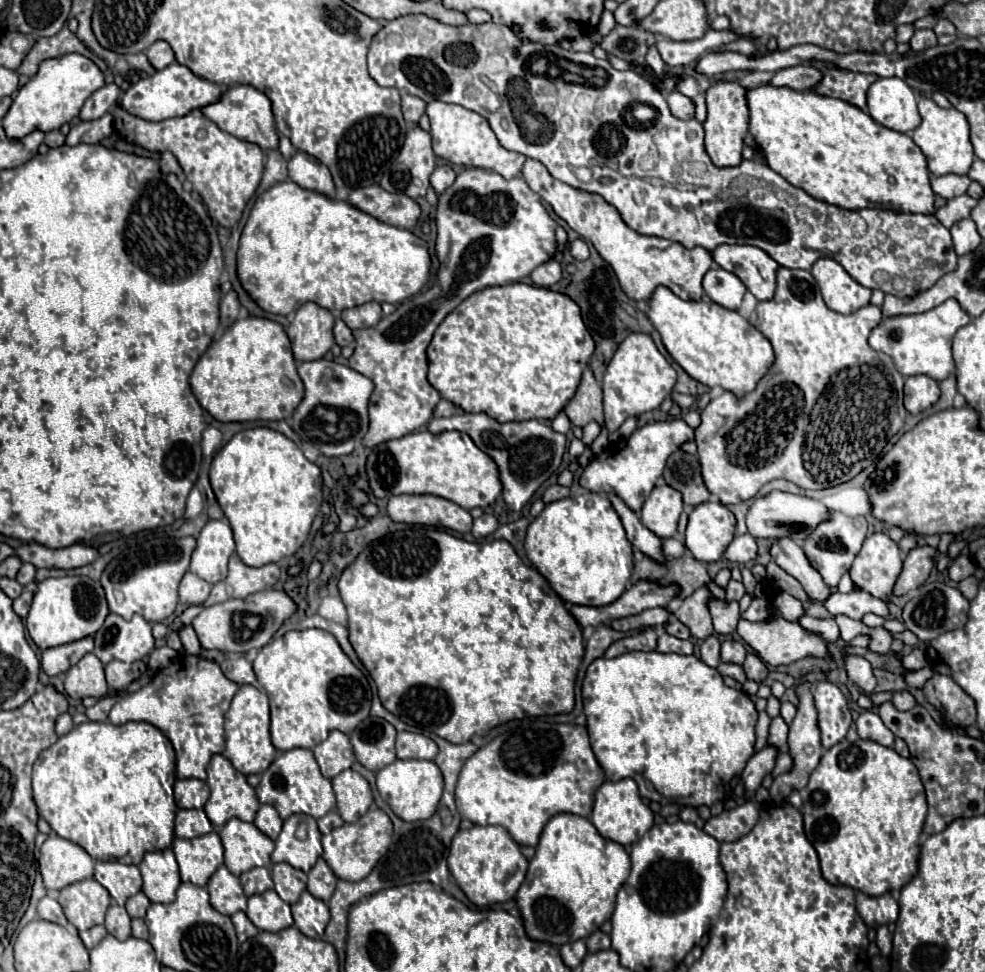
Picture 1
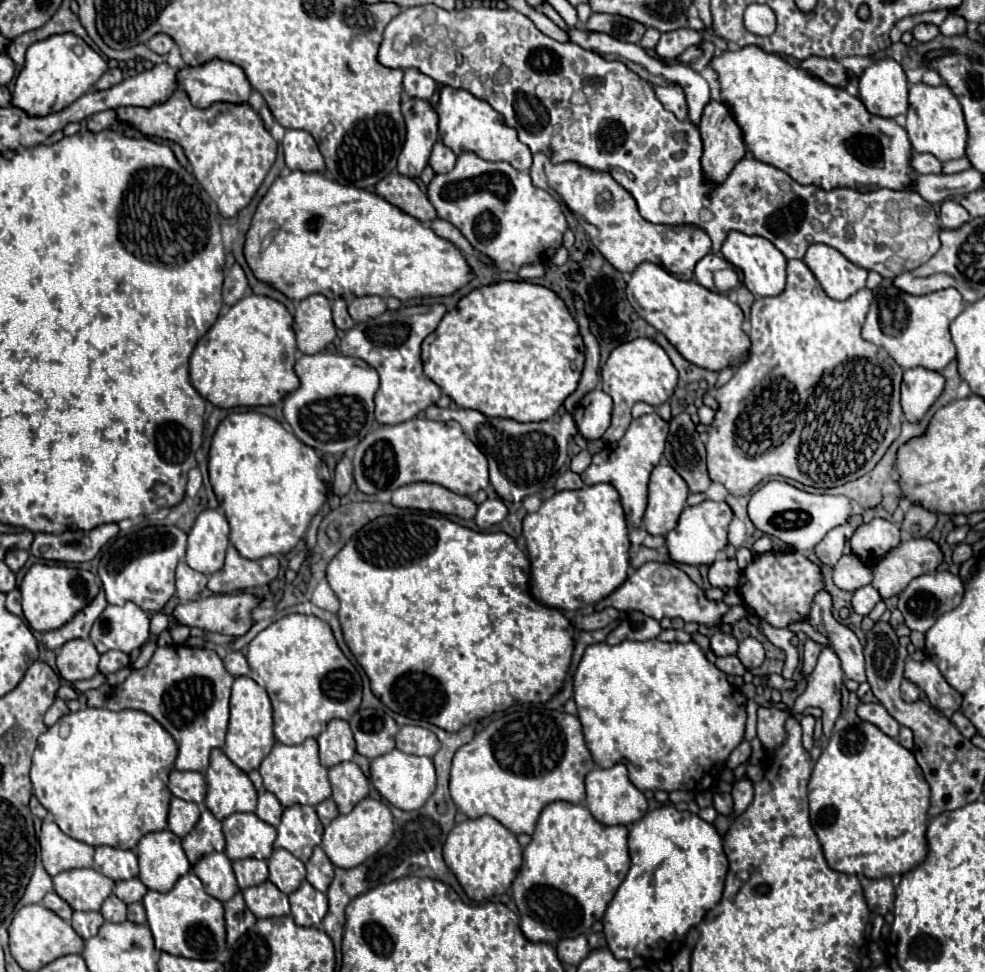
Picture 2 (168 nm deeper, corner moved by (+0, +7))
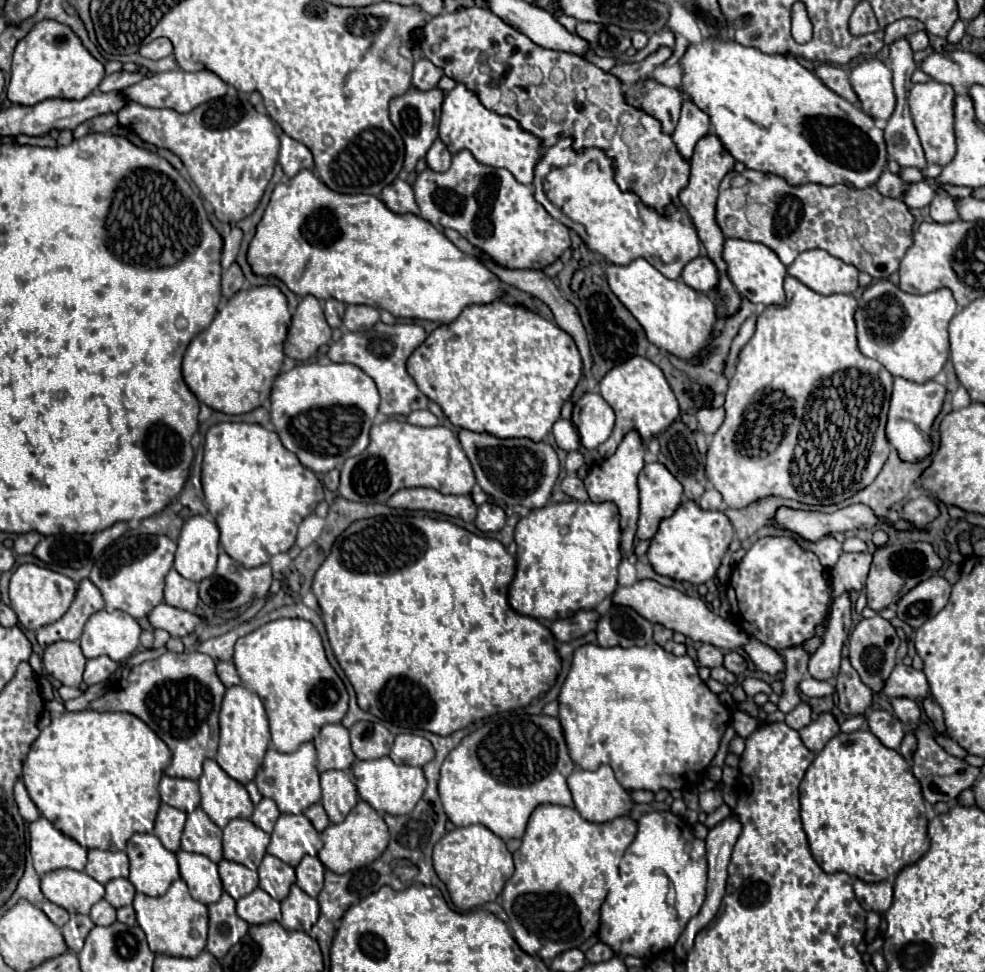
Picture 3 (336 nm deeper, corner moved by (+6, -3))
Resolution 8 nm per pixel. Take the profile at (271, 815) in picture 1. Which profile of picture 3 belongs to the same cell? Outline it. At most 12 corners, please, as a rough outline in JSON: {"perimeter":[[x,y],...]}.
{"perimeter":[[272,798],[256,804],[252,820],[264,832],[272,832],[280,816]]}

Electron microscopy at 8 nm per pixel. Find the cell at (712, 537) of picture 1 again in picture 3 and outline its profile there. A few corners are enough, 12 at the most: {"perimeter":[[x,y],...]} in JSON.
{"perimeter":[[682,502],[660,520],[654,572],[714,578],[734,530],[724,512]]}

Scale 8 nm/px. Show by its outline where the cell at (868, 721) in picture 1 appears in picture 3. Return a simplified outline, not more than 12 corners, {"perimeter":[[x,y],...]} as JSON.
{"perimeter":[[886,710],[866,716],[884,746],[900,748],[904,726]]}

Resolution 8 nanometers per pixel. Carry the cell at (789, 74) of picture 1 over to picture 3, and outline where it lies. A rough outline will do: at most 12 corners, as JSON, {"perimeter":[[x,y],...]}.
{"perimeter":[[822,64],[818,78],[860,108],[860,100],[840,66]]}

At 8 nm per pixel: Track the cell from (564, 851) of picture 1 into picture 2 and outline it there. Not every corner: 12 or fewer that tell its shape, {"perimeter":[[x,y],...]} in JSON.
{"perimeter":[[548,804],[512,882],[522,932],[550,944],[602,920],[626,826]]}

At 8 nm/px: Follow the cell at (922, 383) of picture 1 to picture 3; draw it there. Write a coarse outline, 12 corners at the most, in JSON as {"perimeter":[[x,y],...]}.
{"perimeter":[[894,378],[888,444],[904,462],[932,454],[946,386]]}

